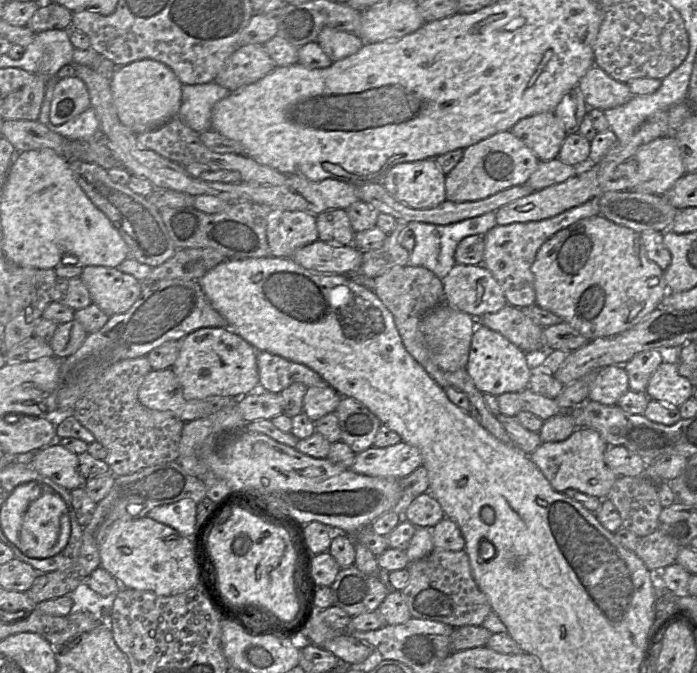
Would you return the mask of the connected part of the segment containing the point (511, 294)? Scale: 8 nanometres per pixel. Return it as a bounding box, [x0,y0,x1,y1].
[482,199,599,308]

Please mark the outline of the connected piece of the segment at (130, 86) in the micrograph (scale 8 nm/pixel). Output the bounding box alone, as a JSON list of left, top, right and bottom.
[110,59,183,133]

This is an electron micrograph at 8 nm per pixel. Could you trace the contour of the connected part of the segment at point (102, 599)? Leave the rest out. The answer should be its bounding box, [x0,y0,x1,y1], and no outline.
[71,582,116,629]

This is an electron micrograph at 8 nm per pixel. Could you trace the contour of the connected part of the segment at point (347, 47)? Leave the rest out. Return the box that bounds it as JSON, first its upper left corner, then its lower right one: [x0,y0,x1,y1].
[316,27,365,62]

